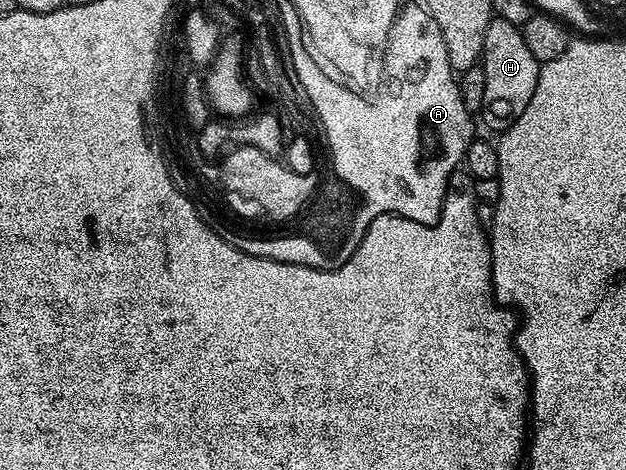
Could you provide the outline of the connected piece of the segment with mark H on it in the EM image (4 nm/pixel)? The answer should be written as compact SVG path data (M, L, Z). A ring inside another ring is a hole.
M494 18L485 31L479 66L487 78L487 90L483 90L479 120L494 134L506 132L515 122L515 118L523 114L527 102L531 102L531 94L535 94L535 82L539 82L541 65L538 64L535 54L531 54L527 42L523 42L520 27Z

